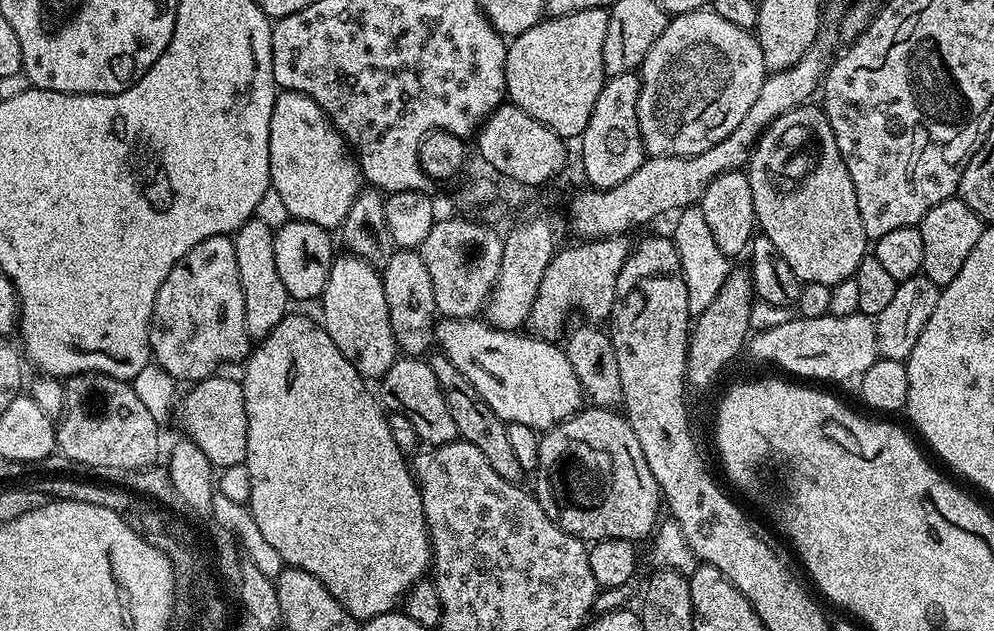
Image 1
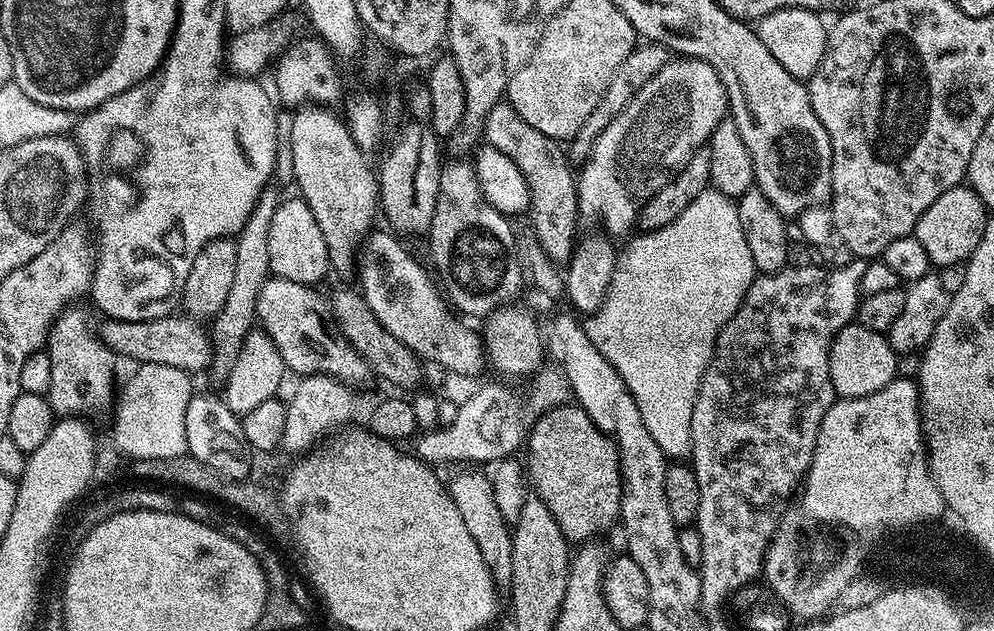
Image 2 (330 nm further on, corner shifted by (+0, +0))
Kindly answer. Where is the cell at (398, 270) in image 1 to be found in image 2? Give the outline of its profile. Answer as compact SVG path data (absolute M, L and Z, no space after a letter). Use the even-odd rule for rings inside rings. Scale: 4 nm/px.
M408 122L408 125L401 130L396 136L396 141L392 144L392 149L384 156L384 161L381 162L380 168L378 164L378 183L380 185L380 195L378 197L379 207L382 209L382 216L388 219L387 227L391 229L393 233L401 234L400 232L420 232L425 233L427 228L432 225L432 219L434 218L434 210L438 206L438 186L440 185L440 169L442 167L442 159L440 160L440 148L442 152L442 144L438 139L435 132L432 131L431 127L424 122Z

